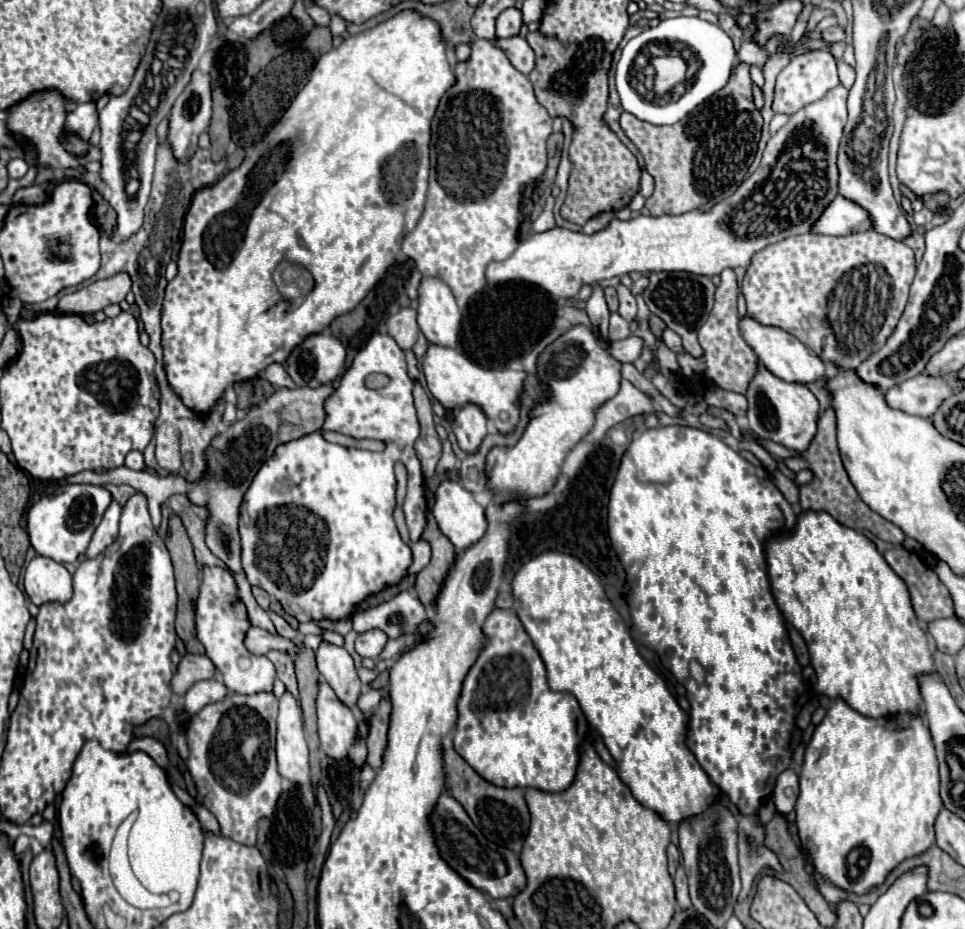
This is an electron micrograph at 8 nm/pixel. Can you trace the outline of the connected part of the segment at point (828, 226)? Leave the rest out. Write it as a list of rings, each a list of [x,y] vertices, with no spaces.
[[[837,196],[815,222],[813,232],[829,234],[829,236],[849,236],[855,232],[865,232],[873,228],[873,220],[857,202],[849,202],[847,198]]]

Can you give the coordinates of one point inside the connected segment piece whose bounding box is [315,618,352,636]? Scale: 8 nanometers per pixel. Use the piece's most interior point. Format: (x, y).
(343, 627)

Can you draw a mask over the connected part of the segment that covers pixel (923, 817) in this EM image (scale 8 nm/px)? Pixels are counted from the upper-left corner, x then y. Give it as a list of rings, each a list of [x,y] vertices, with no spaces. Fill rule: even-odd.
[[[843,698],[833,702],[835,704],[817,724],[813,738],[805,748],[795,822],[817,874],[843,890],[865,894],[875,884],[881,884],[901,860],[925,852],[935,842],[933,824],[943,808],[939,796],[937,756],[923,712],[867,718],[855,712]]]

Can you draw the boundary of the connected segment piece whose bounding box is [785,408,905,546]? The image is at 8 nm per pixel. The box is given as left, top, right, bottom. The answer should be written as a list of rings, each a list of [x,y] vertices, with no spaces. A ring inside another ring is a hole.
[[[827,408],[827,412],[819,418],[819,430],[809,446],[807,452],[801,454],[801,458],[789,458],[785,460],[785,464],[791,468],[791,470],[803,470],[803,468],[809,468],[813,470],[815,478],[813,482],[801,486],[801,510],[823,510],[823,512],[829,512],[839,524],[843,526],[849,526],[849,528],[855,528],[855,530],[869,530],[873,532],[877,538],[885,540],[885,542],[891,542],[891,544],[903,544],[905,540],[905,534],[899,526],[895,526],[893,522],[881,518],[877,512],[873,512],[857,494],[857,490],[853,488],[845,468],[843,468],[843,462],[839,458],[839,450],[837,450],[837,442],[835,442],[835,414],[831,408]]]

